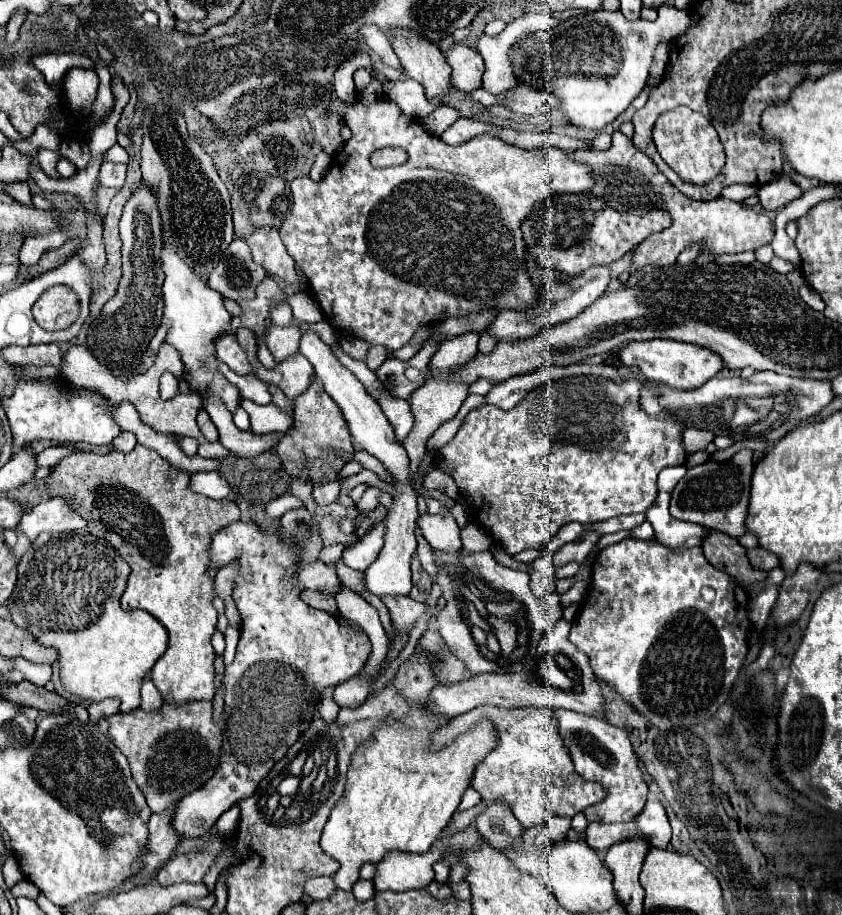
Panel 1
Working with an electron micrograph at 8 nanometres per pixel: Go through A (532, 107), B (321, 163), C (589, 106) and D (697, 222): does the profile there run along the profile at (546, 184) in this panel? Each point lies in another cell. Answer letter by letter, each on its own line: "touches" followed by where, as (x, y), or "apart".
A: apart
B: touches (324, 175)
C: apart
D: touches (588, 168)

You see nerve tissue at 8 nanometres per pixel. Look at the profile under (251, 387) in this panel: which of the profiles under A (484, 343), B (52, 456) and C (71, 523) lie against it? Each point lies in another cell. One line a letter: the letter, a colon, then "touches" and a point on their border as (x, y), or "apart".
A: apart
B: apart
C: apart

